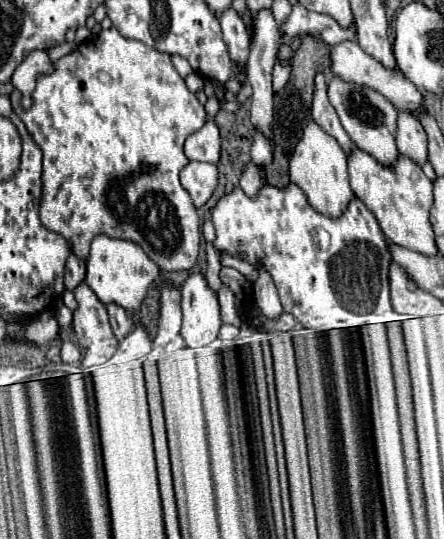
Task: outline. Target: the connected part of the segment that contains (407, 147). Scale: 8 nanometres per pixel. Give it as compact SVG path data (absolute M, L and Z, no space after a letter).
M398 112L398 134L396 134L396 146L402 156L410 156L420 166L428 158L426 148L426 132L422 124L410 114L410 112Z

